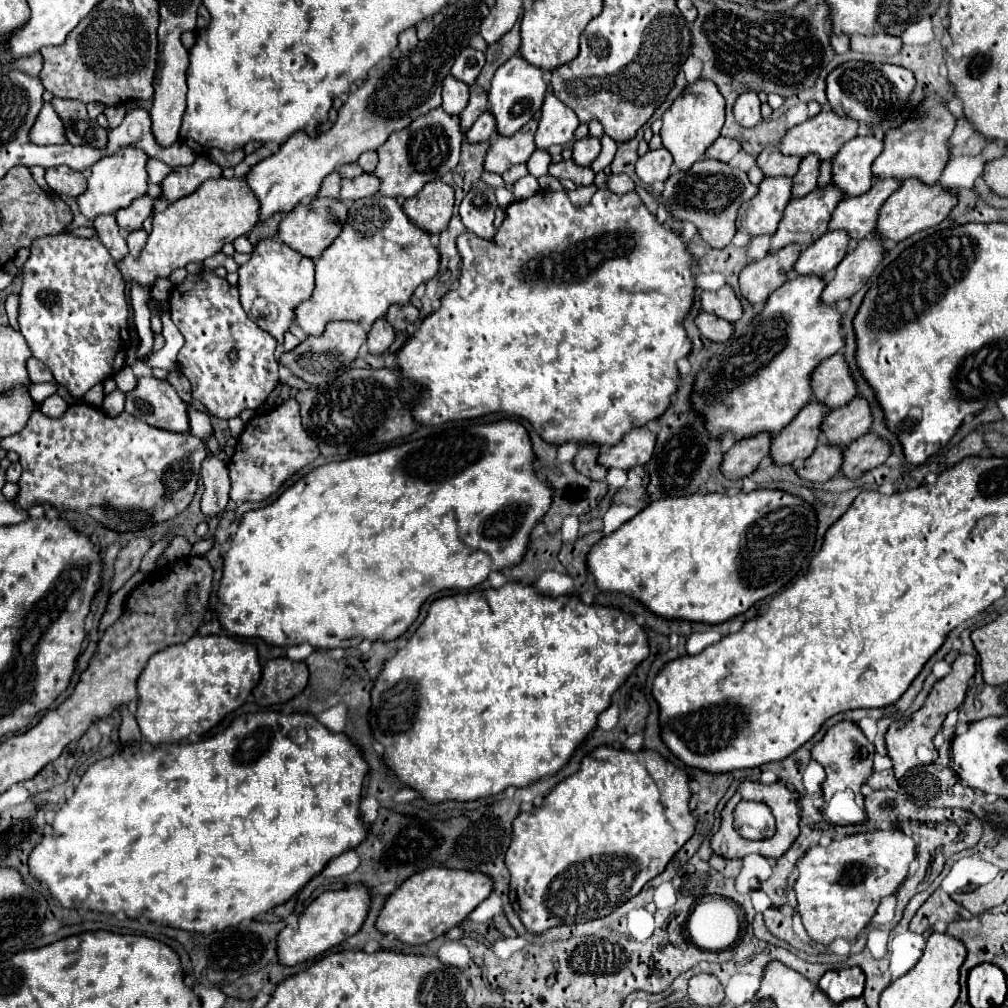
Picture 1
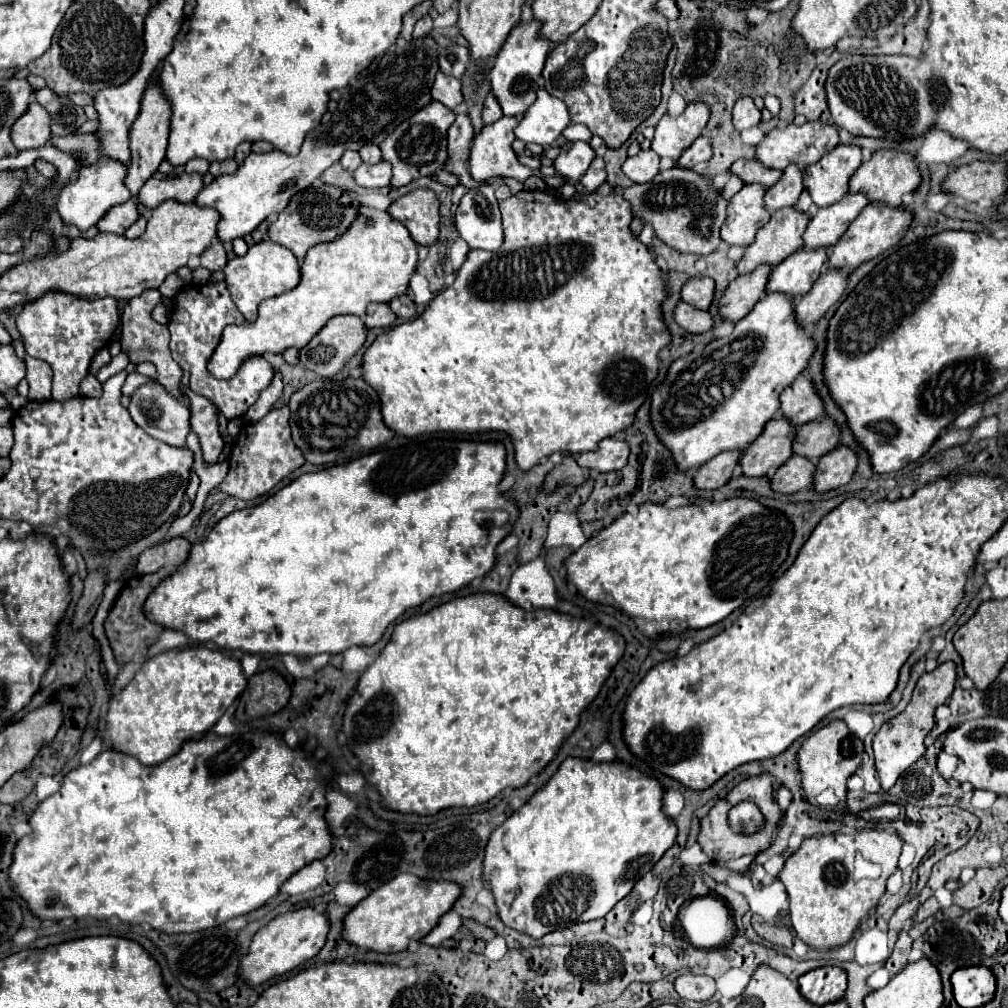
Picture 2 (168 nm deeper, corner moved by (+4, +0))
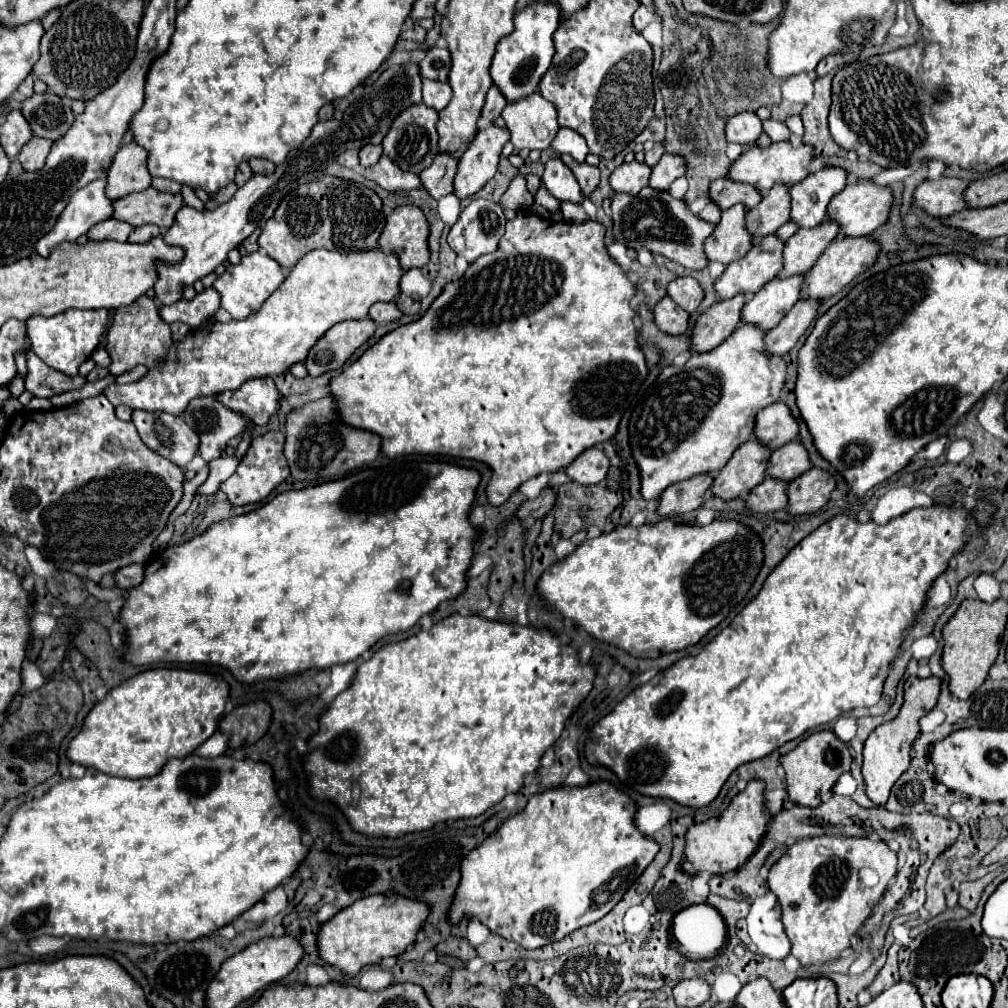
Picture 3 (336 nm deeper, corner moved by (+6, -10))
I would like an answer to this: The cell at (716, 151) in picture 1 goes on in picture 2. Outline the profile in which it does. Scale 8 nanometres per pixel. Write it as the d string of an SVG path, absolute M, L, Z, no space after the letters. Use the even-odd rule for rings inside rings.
M704 133L696 139L696 143L692 147L688 147L682 153L682 159L678 159L678 165L686 167L686 169L694 169L698 163L702 163L710 157L712 157L712 143L710 143L710 137Z

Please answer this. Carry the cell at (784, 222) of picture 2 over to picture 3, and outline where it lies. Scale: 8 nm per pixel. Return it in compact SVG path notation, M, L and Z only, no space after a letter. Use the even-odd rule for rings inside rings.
M774 235L764 237L740 261L734 261L714 281L718 299L732 299L738 293L756 293L776 277L782 261L782 241Z

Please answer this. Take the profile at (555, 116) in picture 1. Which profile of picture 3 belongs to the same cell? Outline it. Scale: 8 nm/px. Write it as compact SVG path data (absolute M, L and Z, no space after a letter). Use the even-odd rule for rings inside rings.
M540 93L522 97L504 107L502 119L510 131L514 149L548 149L558 133L556 107L546 101Z

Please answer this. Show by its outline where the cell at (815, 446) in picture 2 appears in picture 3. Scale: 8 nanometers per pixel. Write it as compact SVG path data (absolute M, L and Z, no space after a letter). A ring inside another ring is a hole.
M794 439L794 441L782 445L780 449L772 451L768 465L766 465L766 477L788 483L788 481L800 477L802 473L806 473L808 469L810 469L808 451L804 449L804 445L798 439Z

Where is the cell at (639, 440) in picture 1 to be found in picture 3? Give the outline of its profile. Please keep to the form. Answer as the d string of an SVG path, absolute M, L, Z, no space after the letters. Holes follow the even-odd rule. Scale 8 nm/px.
M590 447L586 451L580 453L580 457L576 457L566 469L564 473L580 483L580 485L596 485L600 483L606 473L608 473L608 457L604 457L602 449Z

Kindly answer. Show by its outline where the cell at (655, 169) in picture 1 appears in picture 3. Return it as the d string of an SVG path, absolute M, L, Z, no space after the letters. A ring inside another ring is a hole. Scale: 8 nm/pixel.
M638 161L632 163L622 163L620 167L616 167L610 175L610 187L616 193L628 193L628 195L636 195L640 193L640 189L644 189L648 185L650 179L650 167Z

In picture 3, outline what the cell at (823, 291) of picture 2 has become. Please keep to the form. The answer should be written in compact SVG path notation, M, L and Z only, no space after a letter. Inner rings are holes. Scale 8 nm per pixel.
M796 301L796 305L784 315L784 319L766 333L766 351L778 357L786 355L816 319L816 309L818 301Z

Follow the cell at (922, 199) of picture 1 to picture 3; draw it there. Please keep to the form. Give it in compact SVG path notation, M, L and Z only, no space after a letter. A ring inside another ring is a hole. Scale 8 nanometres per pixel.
M836 237L824 253L818 257L814 267L804 275L804 283L800 287L800 299L814 299L814 301L824 301L836 293L840 293L850 281L854 281L860 273L864 273L870 265L874 265L878 257L878 243L870 237L848 237L844 241L842 237Z

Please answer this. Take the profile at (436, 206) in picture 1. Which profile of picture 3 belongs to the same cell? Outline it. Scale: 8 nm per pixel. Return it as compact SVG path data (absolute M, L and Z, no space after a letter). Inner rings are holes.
M402 205L388 215L382 237L378 241L384 253L394 253L402 271L424 267L430 259L428 221L416 205Z

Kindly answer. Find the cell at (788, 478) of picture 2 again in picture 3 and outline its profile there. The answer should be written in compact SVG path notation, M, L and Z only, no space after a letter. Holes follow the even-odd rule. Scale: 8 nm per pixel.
M764 479L760 485L756 485L748 495L746 495L746 507L752 513L774 513L778 509L786 507L786 493L784 493L786 481L772 481Z

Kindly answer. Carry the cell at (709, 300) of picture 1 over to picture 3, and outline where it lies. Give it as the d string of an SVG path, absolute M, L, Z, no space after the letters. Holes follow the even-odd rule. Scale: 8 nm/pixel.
M676 277L668 283L666 293L676 305L680 305L688 313L694 313L704 297L704 291L700 289L698 281L692 277Z

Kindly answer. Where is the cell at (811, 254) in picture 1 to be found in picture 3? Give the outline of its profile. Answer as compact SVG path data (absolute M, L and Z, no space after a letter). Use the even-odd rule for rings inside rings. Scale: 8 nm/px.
M790 277L790 279L774 279L772 283L764 285L758 293L748 297L746 305L742 307L740 323L754 325L768 333L768 329L776 327L780 323L780 317L792 309L792 305L800 299L800 281L802 277Z

